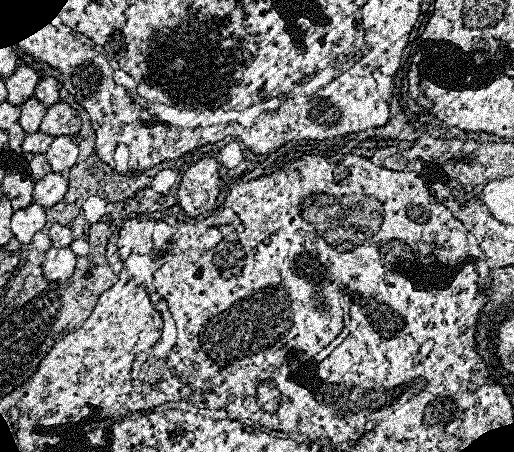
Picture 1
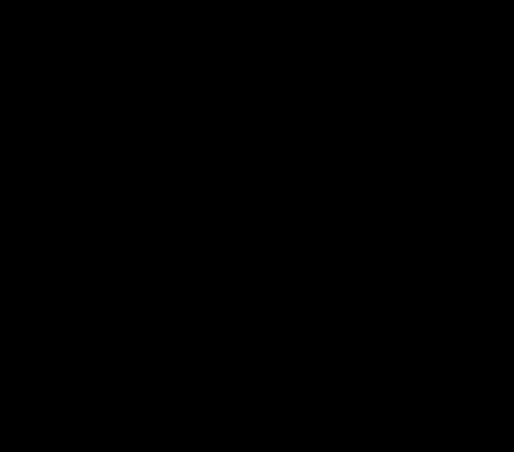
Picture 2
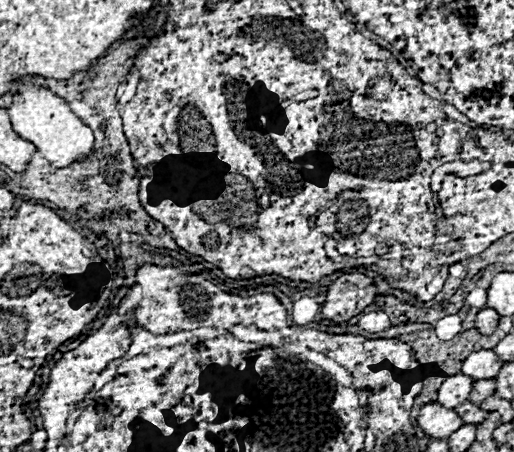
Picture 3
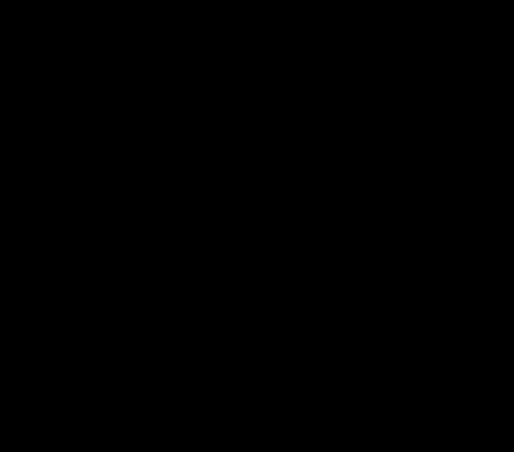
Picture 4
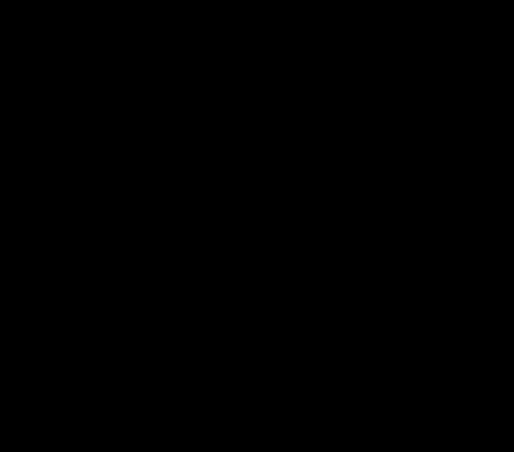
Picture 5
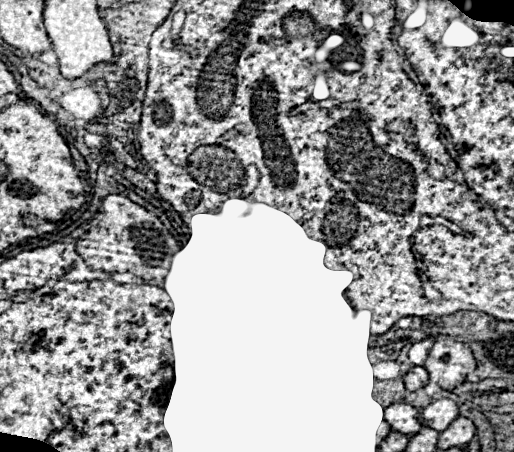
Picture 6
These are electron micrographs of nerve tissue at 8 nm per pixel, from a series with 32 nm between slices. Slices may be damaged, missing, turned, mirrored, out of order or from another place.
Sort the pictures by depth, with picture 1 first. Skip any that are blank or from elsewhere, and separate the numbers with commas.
1, 3, 6

